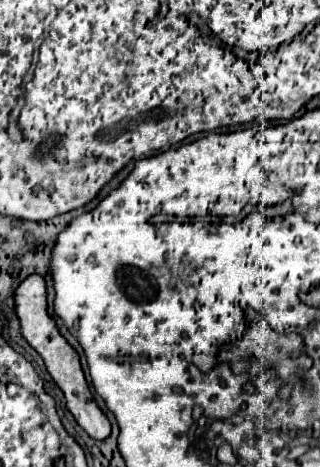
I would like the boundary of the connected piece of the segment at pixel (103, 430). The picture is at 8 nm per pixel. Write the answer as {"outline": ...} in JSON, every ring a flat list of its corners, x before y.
{"outline":[[28,276,18,288,16,288,16,314,20,318,22,326,22,336,28,340,28,344,42,356,48,372,52,374,54,382,60,386,60,390,66,396,66,406,80,424,82,430,86,430,88,436,94,440,106,440,112,432,110,422,106,414,100,410,100,406,94,402,94,396,86,384,78,352,66,342,66,338,58,332,56,322,48,314,48,298,46,298,46,282,42,276]]}

